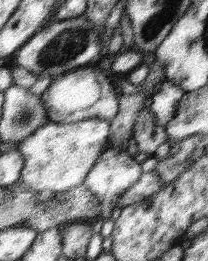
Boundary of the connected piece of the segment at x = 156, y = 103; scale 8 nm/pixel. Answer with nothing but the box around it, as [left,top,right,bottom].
[150,79,185,127]

